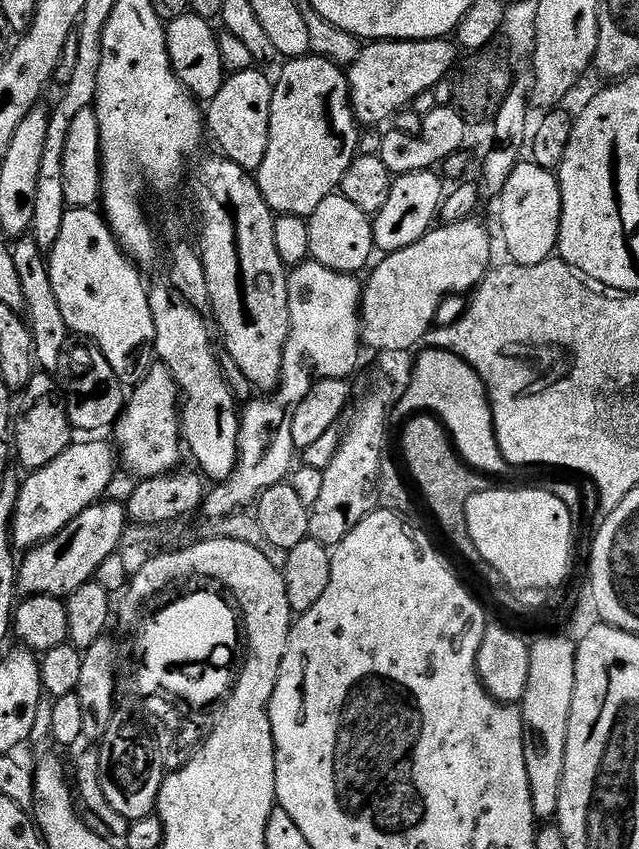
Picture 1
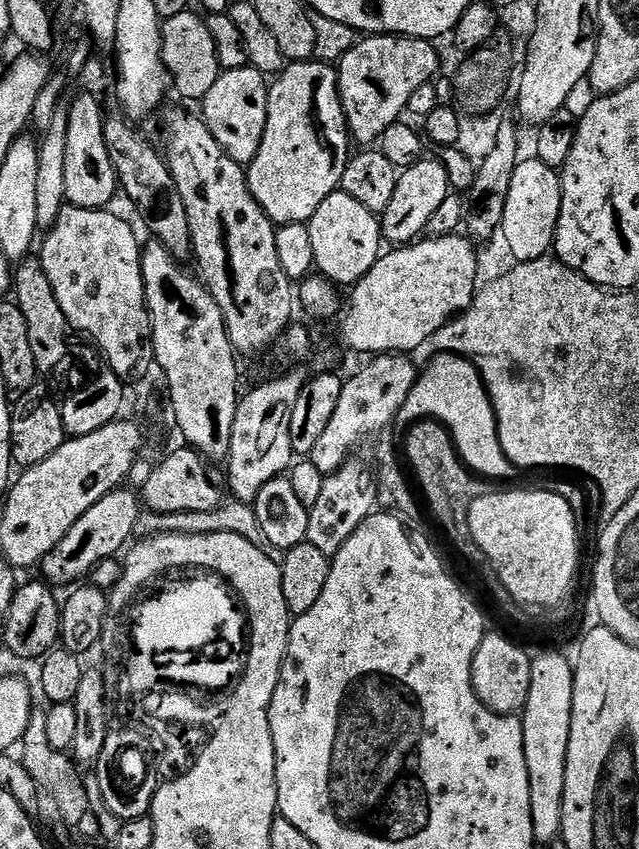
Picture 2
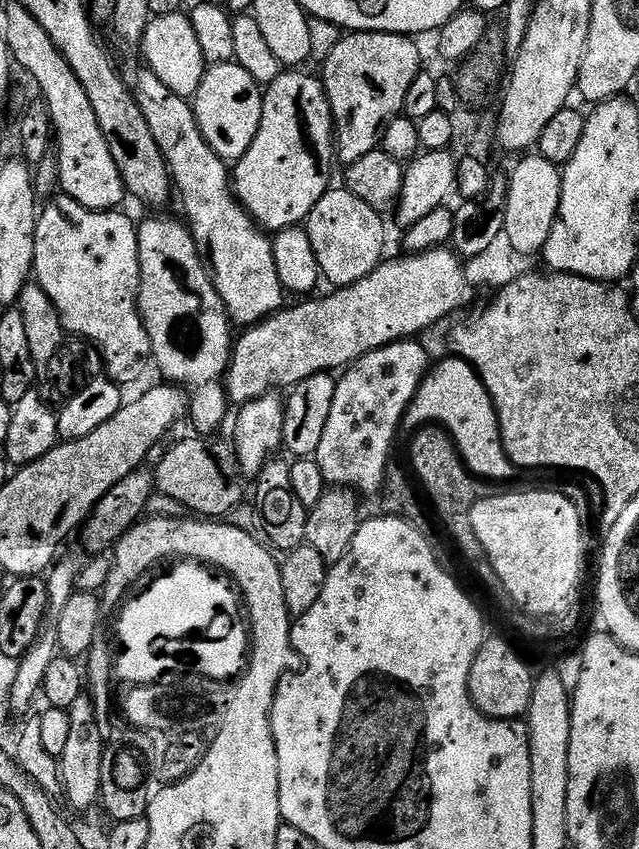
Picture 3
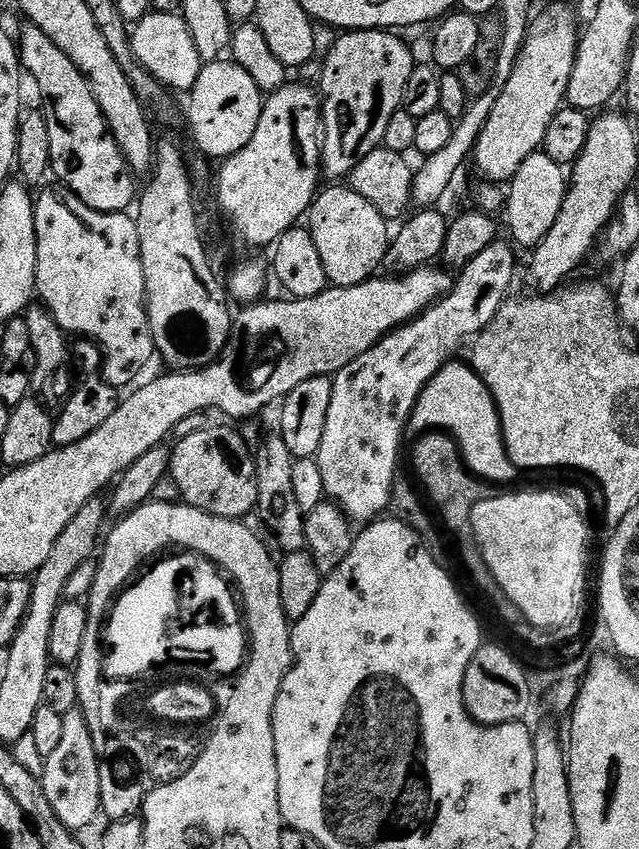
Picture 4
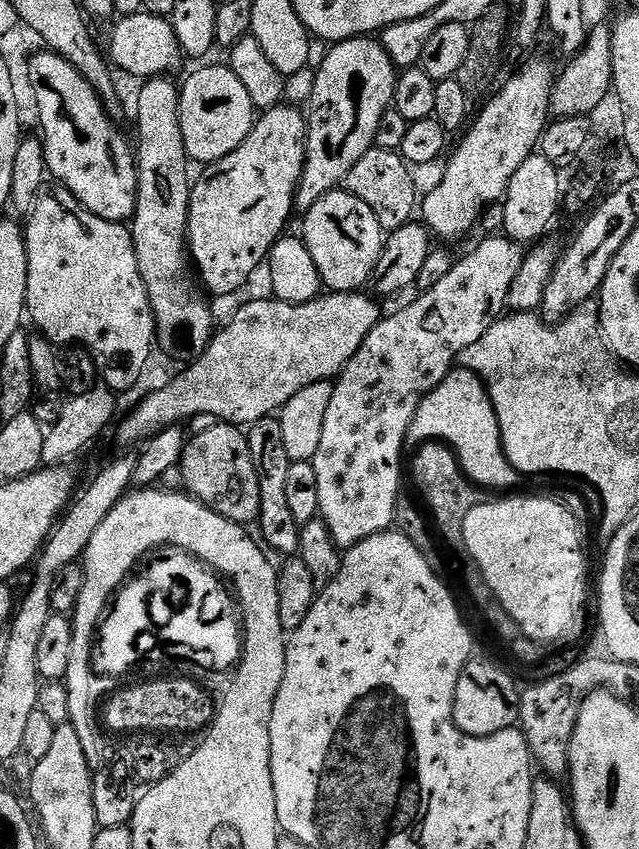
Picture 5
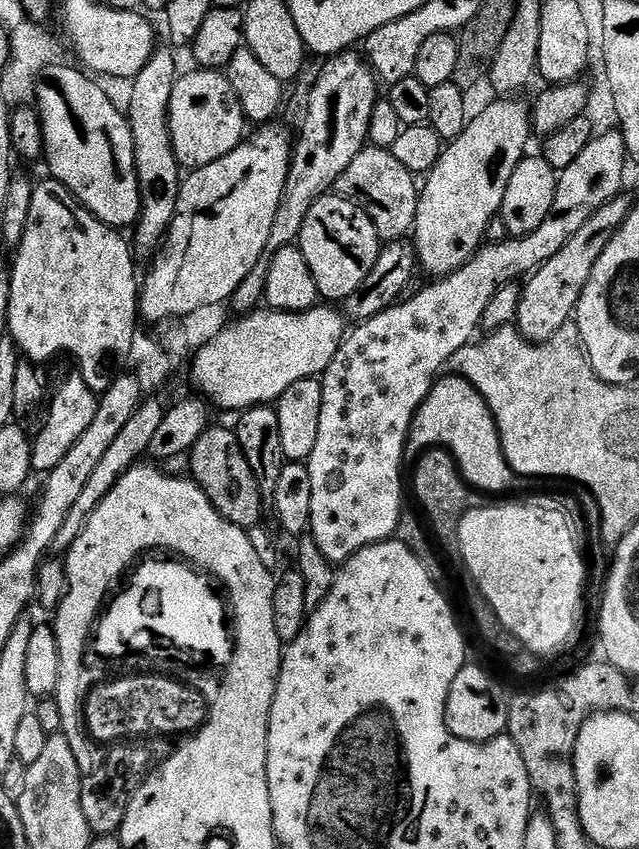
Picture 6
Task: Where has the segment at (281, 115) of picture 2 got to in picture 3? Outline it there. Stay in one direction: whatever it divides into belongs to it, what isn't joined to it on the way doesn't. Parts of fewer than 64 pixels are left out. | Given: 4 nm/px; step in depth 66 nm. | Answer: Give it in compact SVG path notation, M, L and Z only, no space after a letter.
M284 70L273 84L267 85L262 102L258 134L250 142L250 150L234 164L234 191L236 199L251 214L261 229L275 234L283 228L303 225L312 208L330 191L334 165L334 129L332 111L323 79L311 76L308 70Z

